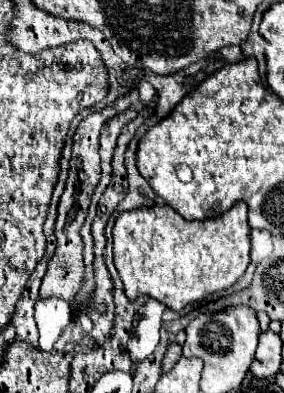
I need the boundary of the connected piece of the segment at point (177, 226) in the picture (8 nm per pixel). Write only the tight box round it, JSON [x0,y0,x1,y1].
[114,201,250,311]

